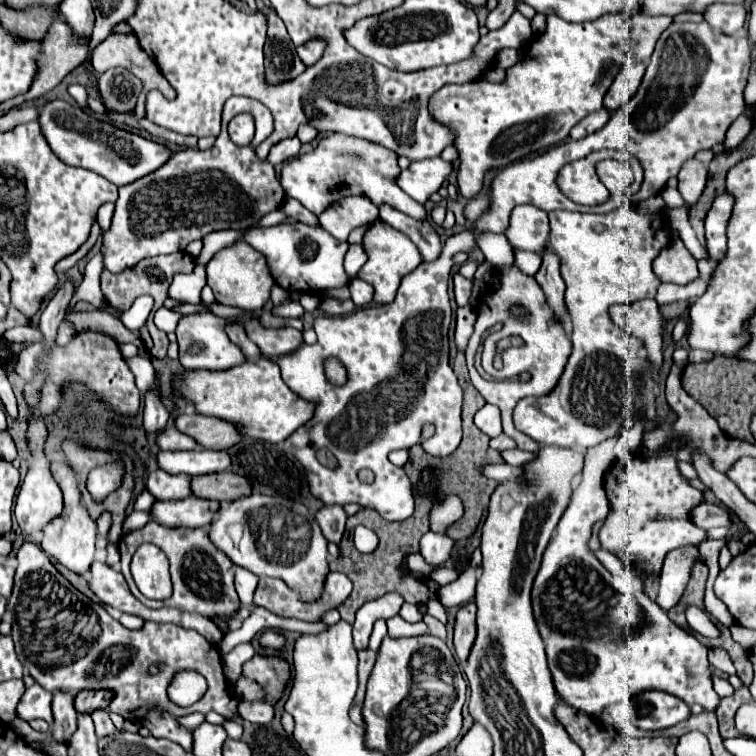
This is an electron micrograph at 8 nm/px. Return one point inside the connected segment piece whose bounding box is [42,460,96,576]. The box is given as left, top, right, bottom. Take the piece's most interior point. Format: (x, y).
(70, 539)

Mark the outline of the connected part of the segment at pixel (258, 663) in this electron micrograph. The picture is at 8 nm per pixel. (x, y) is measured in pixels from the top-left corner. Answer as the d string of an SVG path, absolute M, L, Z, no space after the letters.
M254 654L248 662L244 662L242 676L258 682L266 692L264 700L276 704L278 700L282 700L284 690L290 682L290 664L282 654Z

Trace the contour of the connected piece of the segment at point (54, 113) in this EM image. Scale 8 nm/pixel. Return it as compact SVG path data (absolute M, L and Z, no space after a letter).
M54 100L42 106L38 120L42 124L46 142L62 162L92 170L116 186L126 186L136 182L138 178L144 178L146 174L152 174L154 170L164 166L172 156L172 152L164 144L120 130L110 122L98 120L94 114L84 112L78 106L74 108L62 100Z

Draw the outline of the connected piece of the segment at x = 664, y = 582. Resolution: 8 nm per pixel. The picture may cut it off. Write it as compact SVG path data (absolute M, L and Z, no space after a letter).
M684 546L670 550L664 558L664 578L660 576L660 592L656 602L664 608L670 610L676 606L688 586L690 572L694 564L700 560L700 552L696 546Z

